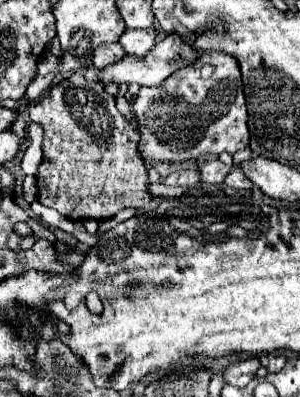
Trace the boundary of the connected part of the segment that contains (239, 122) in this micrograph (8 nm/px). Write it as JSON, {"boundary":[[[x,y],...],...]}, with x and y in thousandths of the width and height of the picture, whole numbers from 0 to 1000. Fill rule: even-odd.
{"boundary":[[[673,128],[640,164],[600,174],[593,184],[573,184],[540,214],[467,219],[460,239],[447,244],[440,275],[460,310],[453,330],[467,340],[460,380],[473,401],[493,406],[500,416],[620,411],[620,406],[660,401],[667,390],[733,390],[740,380],[760,380],[767,390],[780,390],[787,380],[827,370],[827,355],[833,355],[800,174],[773,139],[753,139],[733,128]]]}

